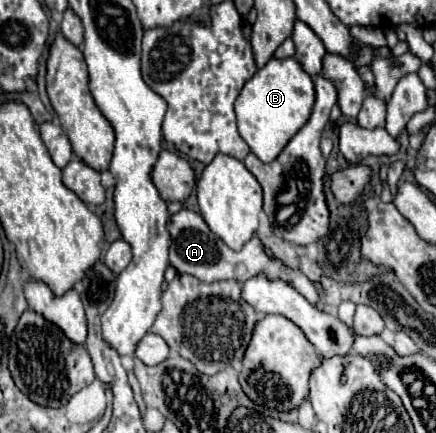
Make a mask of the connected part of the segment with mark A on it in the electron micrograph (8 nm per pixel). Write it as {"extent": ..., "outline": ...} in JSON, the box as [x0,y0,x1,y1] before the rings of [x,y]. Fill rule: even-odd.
{"extent":[168,209,326,309],"outline":[[[188,209],[178,211],[176,215],[170,217],[168,221],[168,231],[172,235],[172,247],[170,247],[170,265],[176,267],[178,273],[190,273],[194,277],[198,277],[200,281],[212,283],[212,281],[224,281],[224,279],[236,279],[240,283],[244,283],[250,277],[256,277],[260,273],[264,273],[270,281],[274,279],[282,279],[284,283],[292,285],[300,295],[304,295],[316,309],[324,309],[326,305],[322,303],[318,291],[314,289],[312,281],[298,269],[288,267],[286,263],[282,263],[276,257],[268,257],[264,251],[264,243],[254,237],[252,241],[248,241],[248,245],[244,245],[244,249],[240,251],[232,251],[228,249],[228,245],[224,245],[224,241],[220,241],[210,229],[208,225],[204,225],[204,219]]]}

